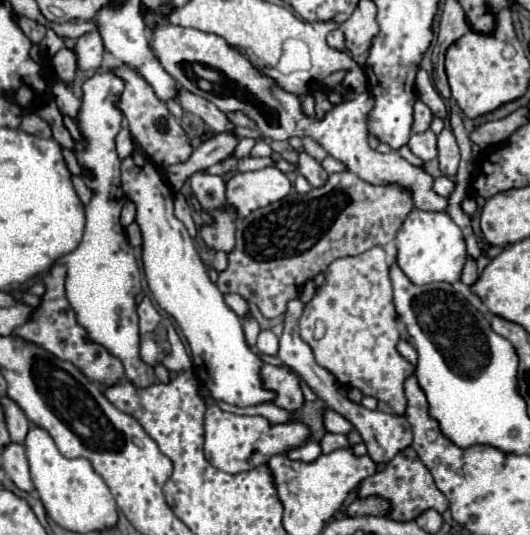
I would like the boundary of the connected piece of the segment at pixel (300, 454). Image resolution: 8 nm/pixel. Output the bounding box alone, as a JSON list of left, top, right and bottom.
[286,440,322,462]

